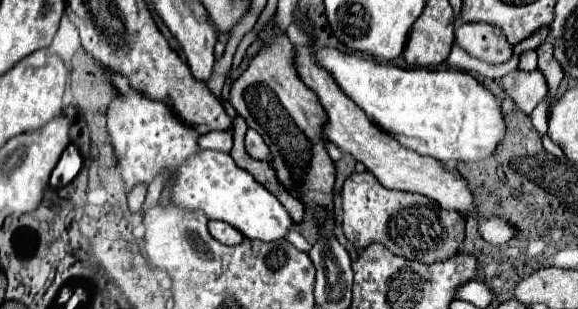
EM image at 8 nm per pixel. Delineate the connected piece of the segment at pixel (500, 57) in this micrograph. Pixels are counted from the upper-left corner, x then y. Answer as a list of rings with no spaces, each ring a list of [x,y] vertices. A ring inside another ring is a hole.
[[[468,22],[456,30],[456,42],[470,56],[488,64],[502,64],[512,58],[512,46],[498,26],[484,22]]]

